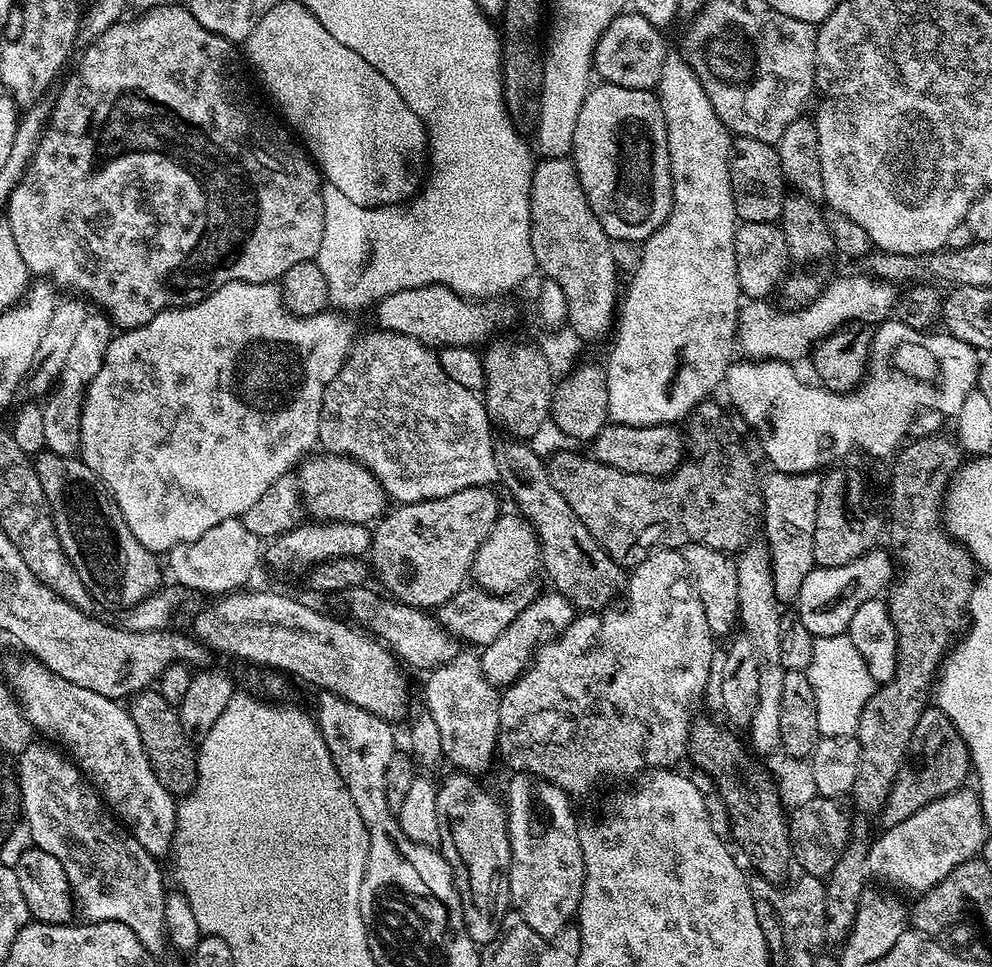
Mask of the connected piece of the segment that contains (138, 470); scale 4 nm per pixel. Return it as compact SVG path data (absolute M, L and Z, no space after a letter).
M230 282L213 296L185 308L171 308L137 328L130 328L113 335L106 350L102 368L88 384L88 393L82 410L82 434L80 435L79 459L96 475L97 481L112 493L112 500L122 510L122 518L130 528L130 534L153 554L167 554L179 544L202 538L206 530L226 522L244 518L266 490L283 476L289 475L317 447L320 439L320 415L322 398L334 382L338 370L348 360L352 346L358 339L358 331L349 317L332 310L317 316L296 316L284 305L283 291L275 283L247 284Z

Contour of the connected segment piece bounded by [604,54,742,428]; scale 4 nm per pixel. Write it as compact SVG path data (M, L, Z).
M665 55L662 75L656 83L655 93L660 98L662 114L666 118L668 127L668 149L670 150L670 172L672 174L672 209L666 218L666 222L657 230L649 240L643 241L640 252L640 265L636 268L636 274L628 286L628 297L623 297L622 305L618 310L618 327L614 332L616 345L612 348L612 353L608 356L608 364L604 368L606 374L606 386L608 387L608 418L611 423L625 424L641 428L642 426L654 426L655 424L675 425L676 420L683 421L691 417L699 404L704 403L713 395L712 391L716 387L725 383L728 366L733 363L732 348L737 347L736 324L740 320L740 309L742 307L742 293L738 282L738 266L736 265L736 251L734 242L736 241L736 230L738 221L736 219L736 199L732 193L732 170L730 161L734 151L734 136L728 128L718 118L702 82L694 74L694 70L688 65L688 61L683 55Z

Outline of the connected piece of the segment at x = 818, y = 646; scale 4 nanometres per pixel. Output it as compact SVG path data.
M845 634L834 637L818 637L812 642L812 661L806 675L814 686L814 698L818 702L818 730L821 736L855 736L862 710L878 684L872 679L862 654Z

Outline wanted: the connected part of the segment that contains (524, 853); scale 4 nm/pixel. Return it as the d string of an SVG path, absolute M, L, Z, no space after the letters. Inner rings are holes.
M520 774L508 788L506 811L508 813L508 841L512 851L512 865L508 871L508 895L510 904L538 934L555 938L563 928L569 927L577 919L580 911L580 899L584 889L584 859L580 845L582 833L576 825L576 816L572 813L570 798L560 788L550 782L538 780L534 776Z

